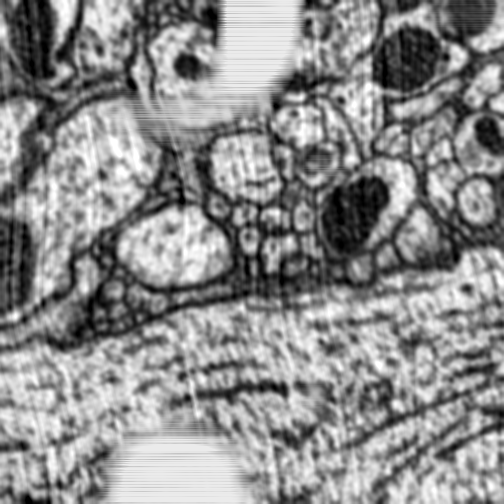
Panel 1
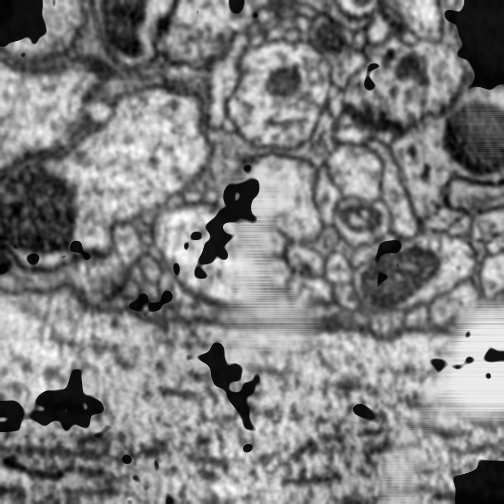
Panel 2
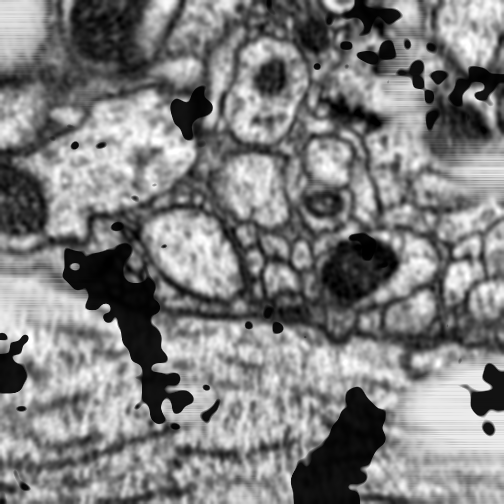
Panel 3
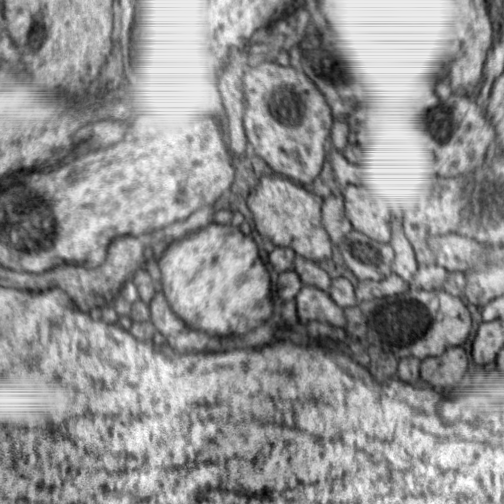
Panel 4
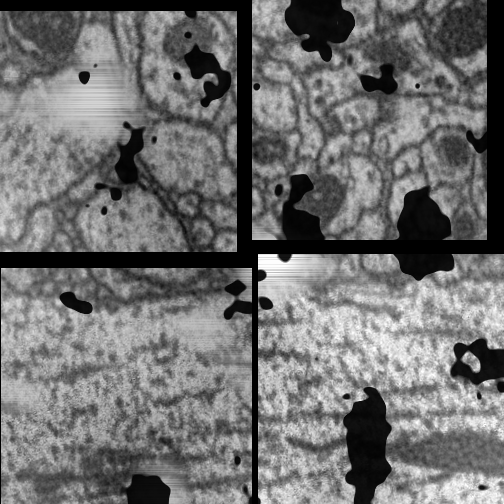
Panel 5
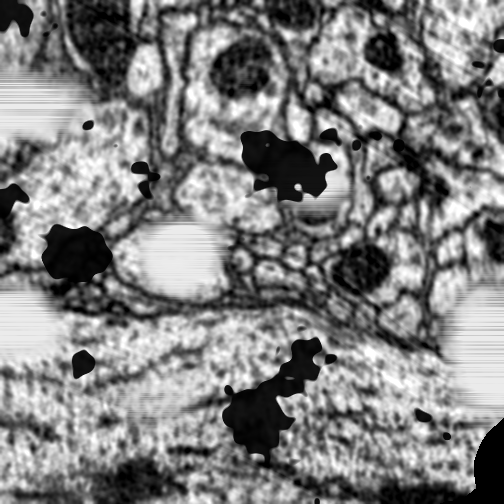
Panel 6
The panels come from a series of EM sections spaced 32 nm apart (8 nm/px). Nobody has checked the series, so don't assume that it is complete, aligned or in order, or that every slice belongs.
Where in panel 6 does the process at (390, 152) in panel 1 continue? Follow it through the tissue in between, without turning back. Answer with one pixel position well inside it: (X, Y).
(407, 213)

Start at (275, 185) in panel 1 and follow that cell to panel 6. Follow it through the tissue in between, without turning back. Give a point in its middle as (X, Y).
(219, 198)

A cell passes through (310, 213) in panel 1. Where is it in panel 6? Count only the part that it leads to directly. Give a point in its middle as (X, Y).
(296, 258)

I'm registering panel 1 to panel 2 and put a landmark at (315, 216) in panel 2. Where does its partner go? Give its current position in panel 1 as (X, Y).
(275, 174)

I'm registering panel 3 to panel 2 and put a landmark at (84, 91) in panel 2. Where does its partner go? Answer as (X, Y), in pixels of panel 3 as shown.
(52, 97)

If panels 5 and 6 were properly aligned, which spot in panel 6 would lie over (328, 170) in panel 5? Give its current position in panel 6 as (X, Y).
(375, 242)

